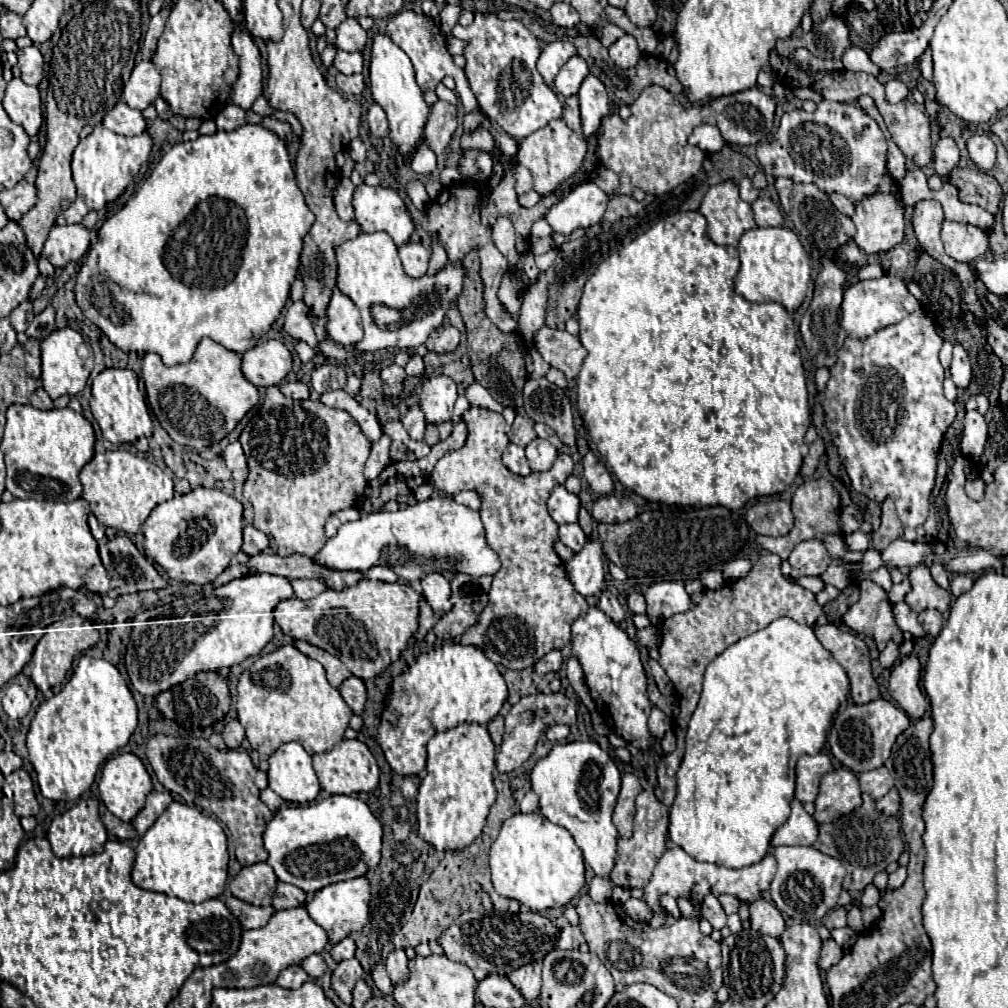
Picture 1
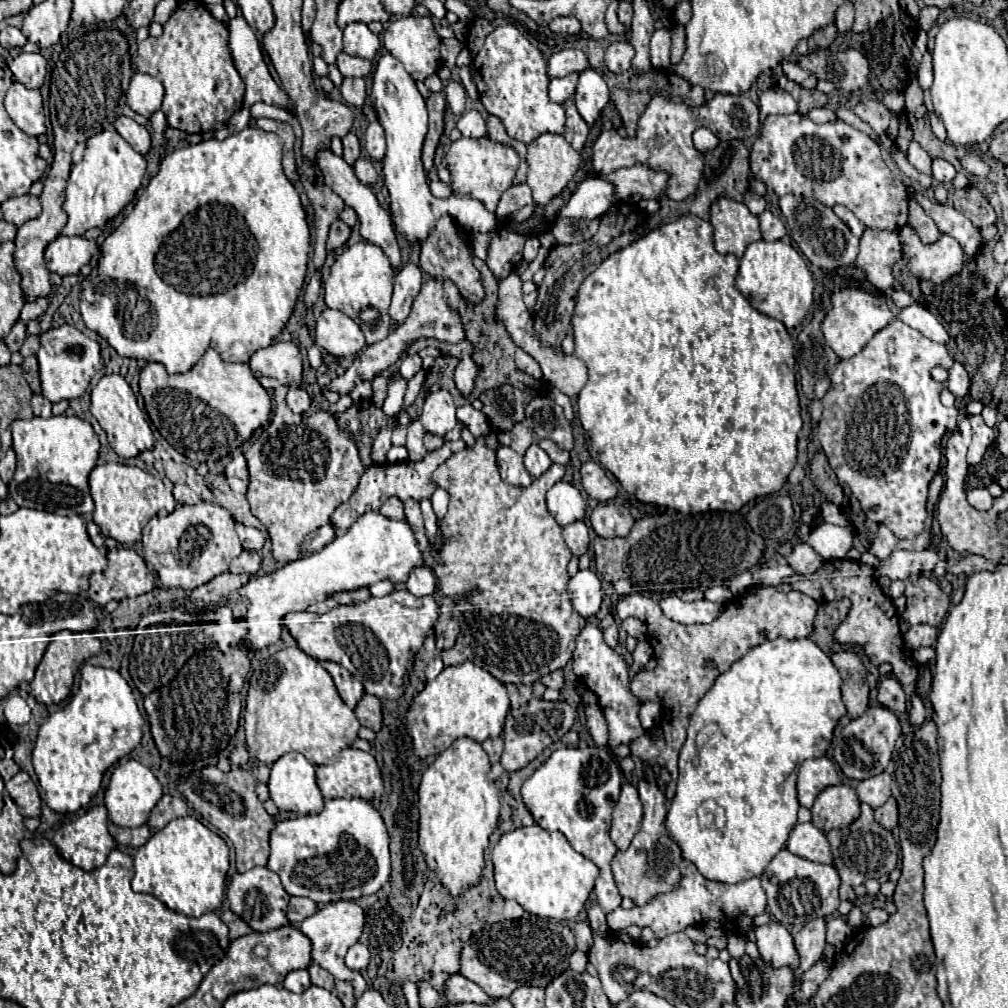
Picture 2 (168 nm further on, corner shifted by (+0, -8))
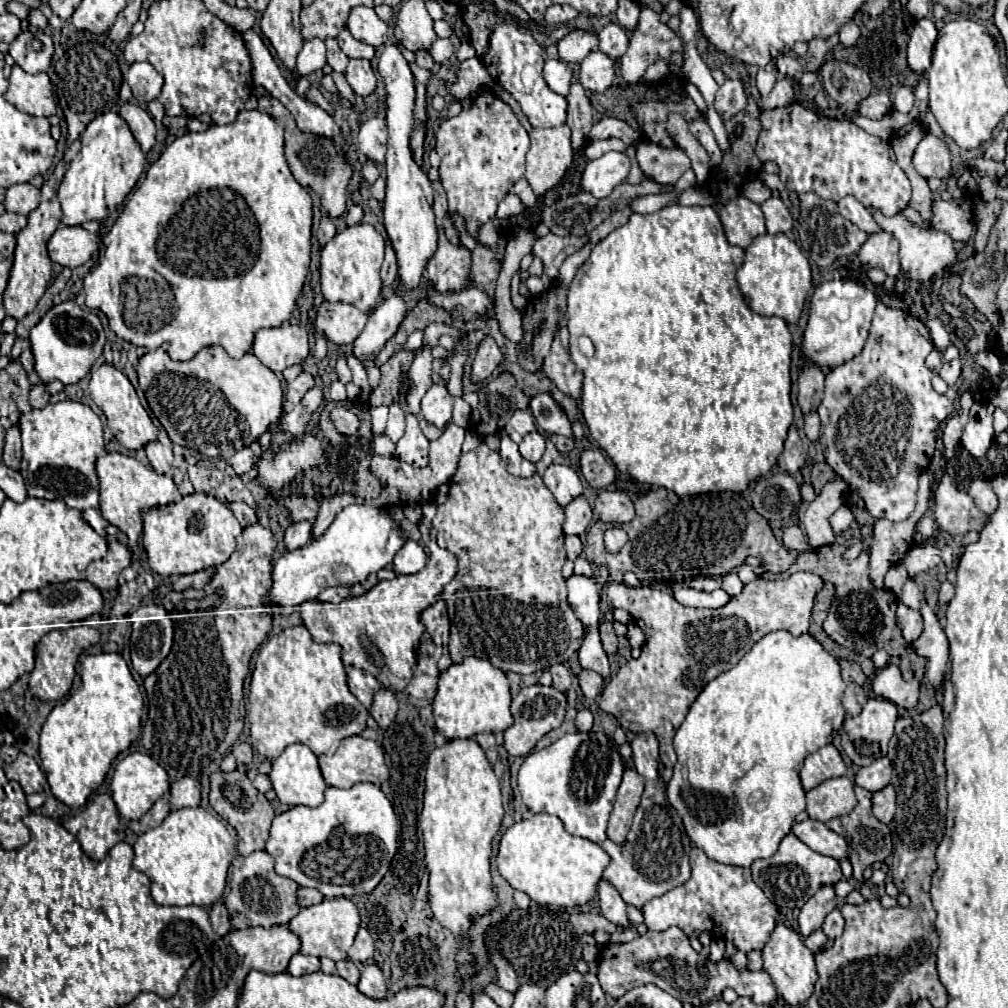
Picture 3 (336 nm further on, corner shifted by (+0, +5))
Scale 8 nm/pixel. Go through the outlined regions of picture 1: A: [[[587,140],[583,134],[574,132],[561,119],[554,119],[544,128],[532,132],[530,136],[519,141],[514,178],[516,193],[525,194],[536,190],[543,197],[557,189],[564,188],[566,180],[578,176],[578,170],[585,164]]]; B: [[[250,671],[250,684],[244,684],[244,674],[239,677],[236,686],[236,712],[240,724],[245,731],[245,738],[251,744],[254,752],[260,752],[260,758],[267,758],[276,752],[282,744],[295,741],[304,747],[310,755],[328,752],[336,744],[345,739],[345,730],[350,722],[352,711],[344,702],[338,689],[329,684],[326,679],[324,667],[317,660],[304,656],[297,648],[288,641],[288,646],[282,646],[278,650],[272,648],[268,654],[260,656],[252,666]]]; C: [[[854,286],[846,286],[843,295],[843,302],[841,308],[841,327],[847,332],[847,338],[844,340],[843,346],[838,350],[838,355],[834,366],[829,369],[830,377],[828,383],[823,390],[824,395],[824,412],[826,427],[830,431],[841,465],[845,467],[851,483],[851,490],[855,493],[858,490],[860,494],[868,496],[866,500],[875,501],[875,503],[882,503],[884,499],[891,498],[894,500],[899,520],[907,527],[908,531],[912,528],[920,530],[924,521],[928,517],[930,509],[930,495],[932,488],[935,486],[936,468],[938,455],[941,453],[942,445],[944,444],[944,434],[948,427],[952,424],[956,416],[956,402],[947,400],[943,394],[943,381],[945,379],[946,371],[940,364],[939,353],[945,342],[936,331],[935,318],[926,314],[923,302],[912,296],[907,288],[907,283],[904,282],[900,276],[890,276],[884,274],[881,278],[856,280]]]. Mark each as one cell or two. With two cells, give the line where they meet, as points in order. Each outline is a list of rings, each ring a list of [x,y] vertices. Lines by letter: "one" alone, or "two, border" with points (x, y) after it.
A: two, border (518, 163), (521, 163), (531, 174), (533, 189)
B: one
C: two, border (923, 307), (912, 311), (896, 323), (881, 327), (865, 337), (847, 336)

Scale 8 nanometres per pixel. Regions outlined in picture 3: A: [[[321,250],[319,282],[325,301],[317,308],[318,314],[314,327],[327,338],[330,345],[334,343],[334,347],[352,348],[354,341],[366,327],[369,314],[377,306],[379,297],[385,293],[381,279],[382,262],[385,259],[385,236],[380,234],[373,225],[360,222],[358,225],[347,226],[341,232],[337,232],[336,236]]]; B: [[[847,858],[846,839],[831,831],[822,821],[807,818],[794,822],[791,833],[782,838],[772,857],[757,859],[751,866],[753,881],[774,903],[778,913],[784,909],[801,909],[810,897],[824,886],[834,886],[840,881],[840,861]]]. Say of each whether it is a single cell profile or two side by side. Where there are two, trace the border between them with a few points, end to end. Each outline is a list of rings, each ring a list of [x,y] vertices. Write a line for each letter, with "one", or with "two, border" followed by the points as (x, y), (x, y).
A: two, border (325, 301), (349, 302), (368, 314)
B: two, border (791, 832), (813, 850), (831, 856), (839, 862)

